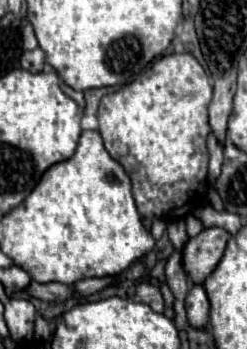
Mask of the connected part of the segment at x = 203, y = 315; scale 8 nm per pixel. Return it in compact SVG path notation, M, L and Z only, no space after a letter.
M191 286L187 298L185 298L185 310L189 326L197 330L205 330L209 322L209 300L203 290L203 286Z

